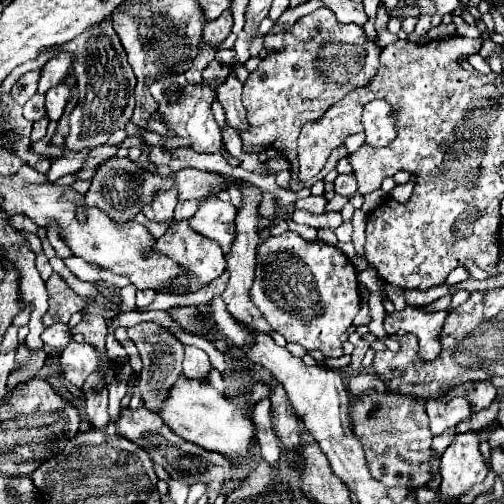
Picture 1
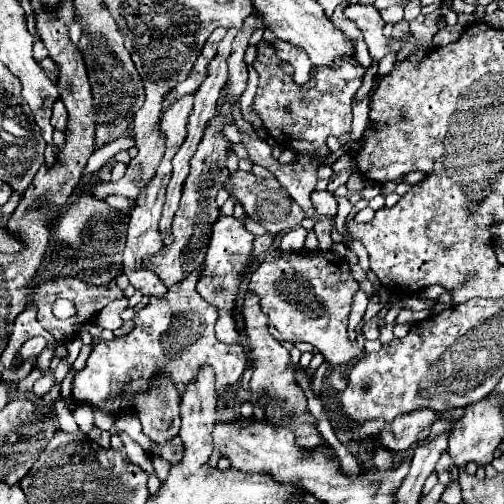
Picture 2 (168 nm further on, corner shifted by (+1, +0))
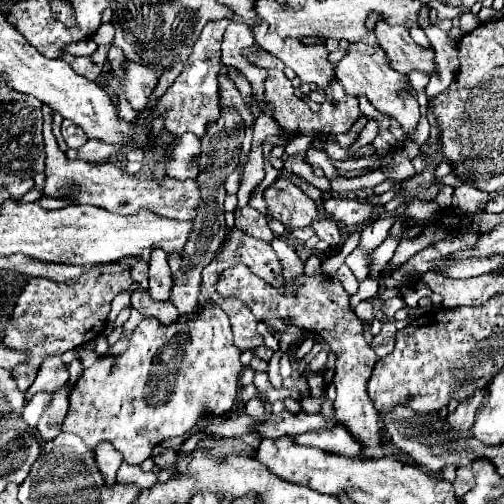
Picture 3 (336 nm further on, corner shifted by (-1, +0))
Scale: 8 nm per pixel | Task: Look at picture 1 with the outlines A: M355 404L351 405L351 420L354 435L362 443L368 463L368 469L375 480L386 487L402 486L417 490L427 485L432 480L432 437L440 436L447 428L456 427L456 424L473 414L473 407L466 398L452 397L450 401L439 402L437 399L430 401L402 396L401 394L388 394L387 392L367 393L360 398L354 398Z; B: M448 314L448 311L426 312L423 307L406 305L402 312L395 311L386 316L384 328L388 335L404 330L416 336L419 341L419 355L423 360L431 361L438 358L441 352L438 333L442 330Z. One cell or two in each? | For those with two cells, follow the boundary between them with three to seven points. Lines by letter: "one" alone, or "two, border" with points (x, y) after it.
A: two, border (425, 401), (424, 409), (428, 418), (428, 427), (433, 435)
B: one

